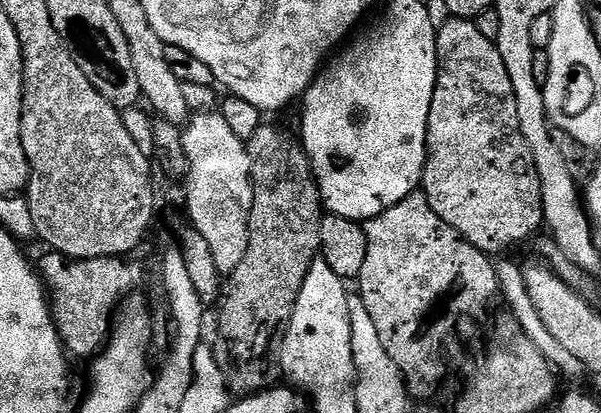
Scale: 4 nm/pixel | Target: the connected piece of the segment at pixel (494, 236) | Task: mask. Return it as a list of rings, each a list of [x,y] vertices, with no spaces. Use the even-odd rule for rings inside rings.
[[[448,17],[443,25],[438,27],[435,35],[437,44],[437,60],[439,61],[439,80],[435,84],[433,100],[429,108],[429,120],[427,121],[427,148],[425,151],[425,161],[423,163],[423,181],[421,183],[421,193],[427,198],[427,203],[469,244],[473,244],[484,254],[496,256],[502,250],[507,250],[510,246],[515,246],[518,242],[523,242],[526,238],[531,238],[538,232],[539,226],[544,225],[543,220],[543,197],[541,196],[541,180],[535,171],[535,163],[531,160],[531,149],[527,147],[527,141],[523,138],[523,133],[519,131],[519,121],[517,120],[517,100],[513,92],[513,84],[509,80],[509,72],[505,72],[505,64],[501,60],[501,52],[495,47],[492,39],[481,36],[477,32],[474,21],[465,18]]]

